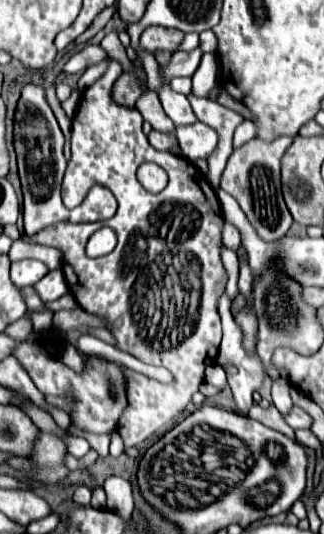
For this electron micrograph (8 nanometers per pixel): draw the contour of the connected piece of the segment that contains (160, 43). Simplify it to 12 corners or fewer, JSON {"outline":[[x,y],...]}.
{"outline":[[147,26],[141,46],[149,52],[175,48],[183,32],[163,26]]}

